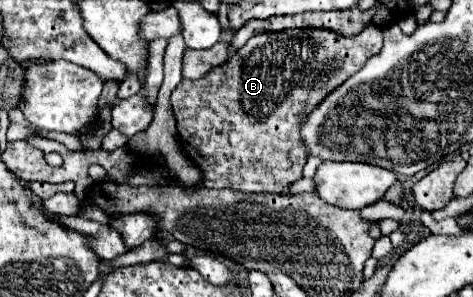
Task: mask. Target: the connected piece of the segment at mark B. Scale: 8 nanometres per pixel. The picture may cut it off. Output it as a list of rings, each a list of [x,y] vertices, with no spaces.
[[[368,24],[356,36],[342,36],[326,28],[300,28],[282,32],[264,32],[252,36],[236,50],[226,64],[212,68],[198,80],[180,82],[172,96],[172,112],[186,156],[198,164],[206,188],[232,188],[240,192],[286,194],[288,186],[302,176],[308,152],[300,140],[298,124],[328,92],[358,72],[364,62],[380,52],[382,28]]]

